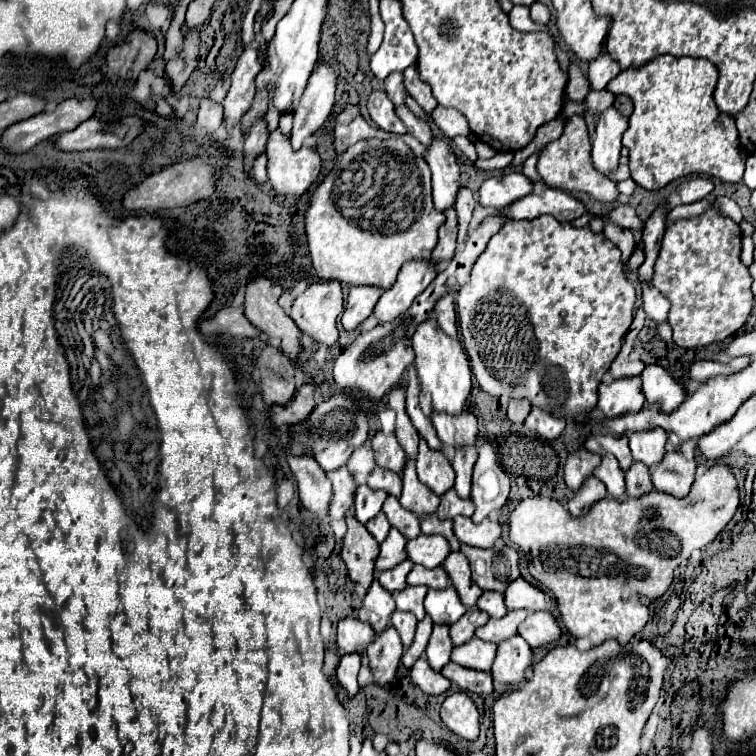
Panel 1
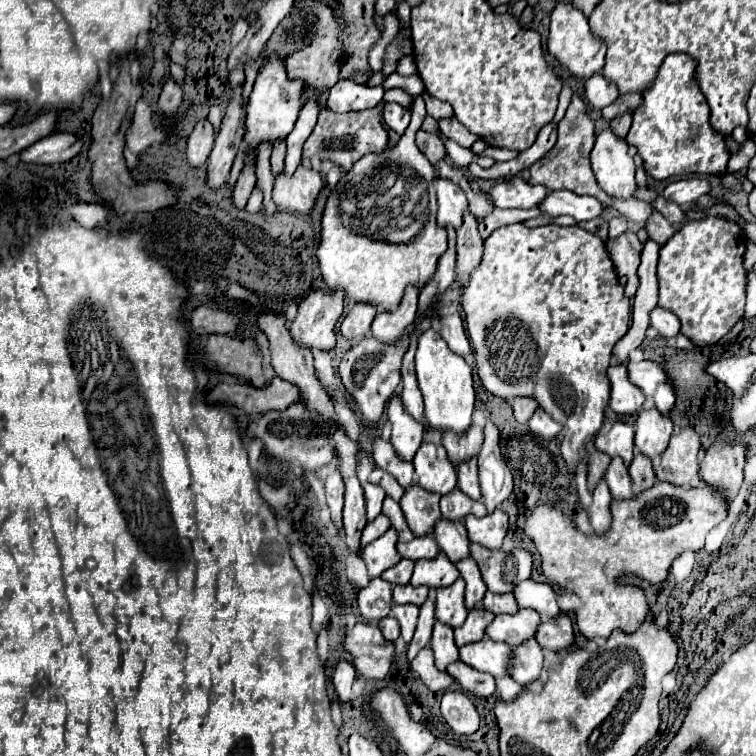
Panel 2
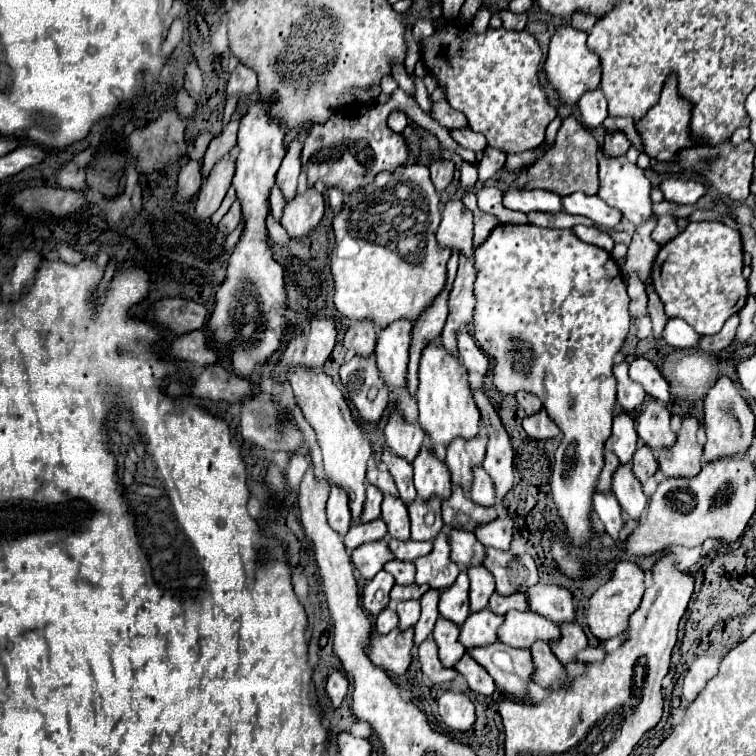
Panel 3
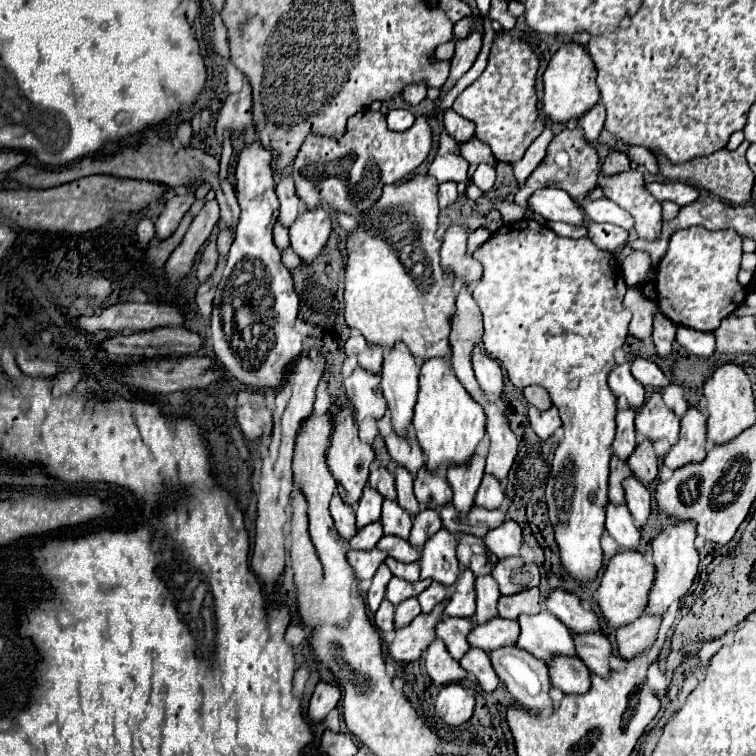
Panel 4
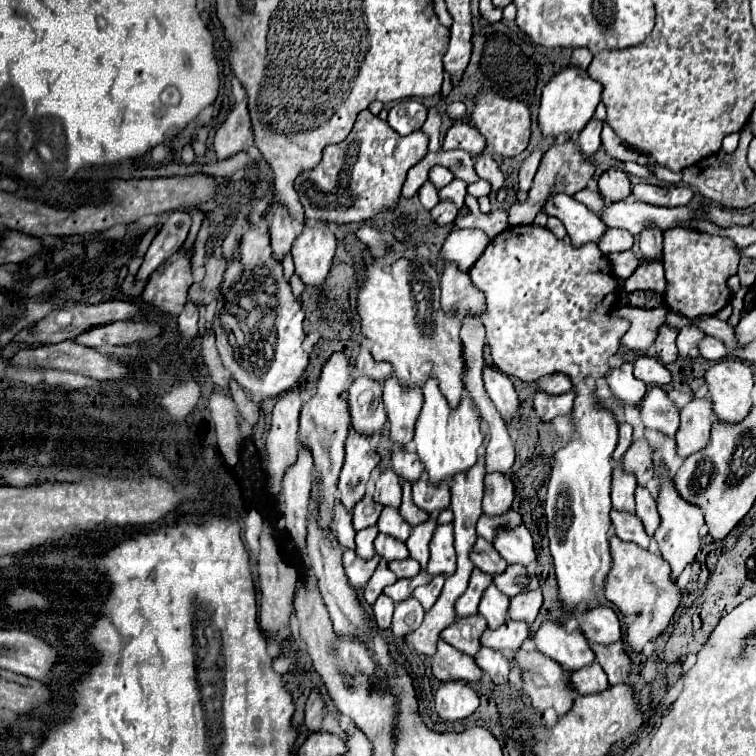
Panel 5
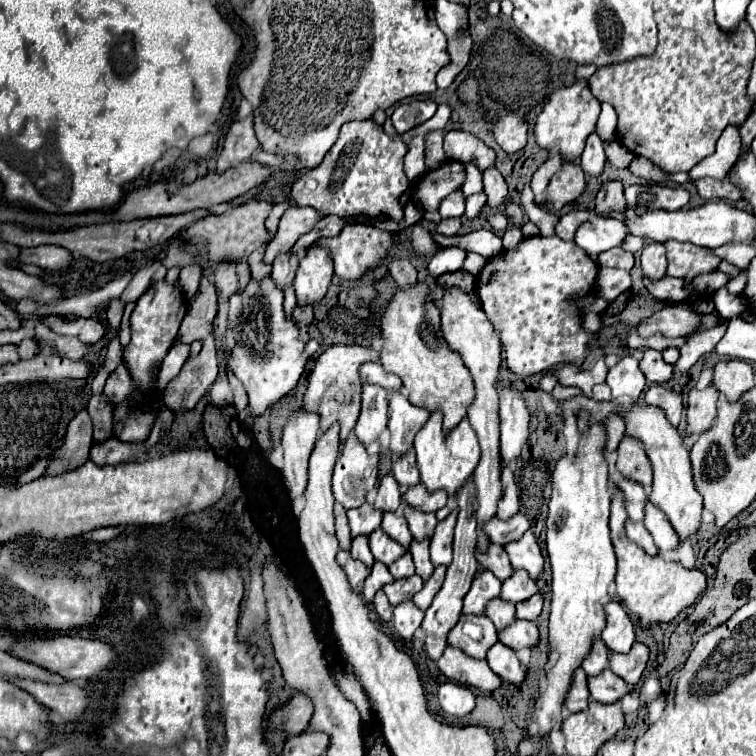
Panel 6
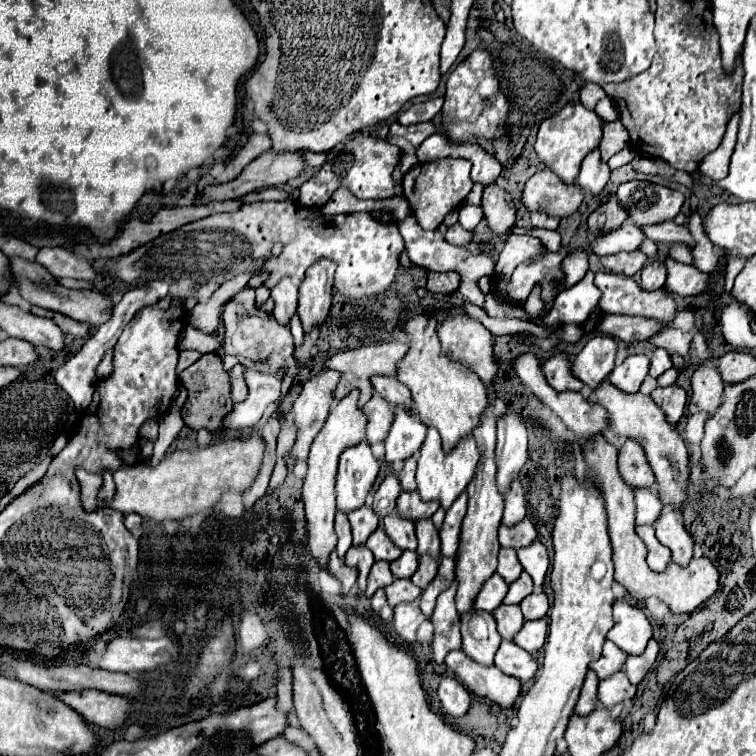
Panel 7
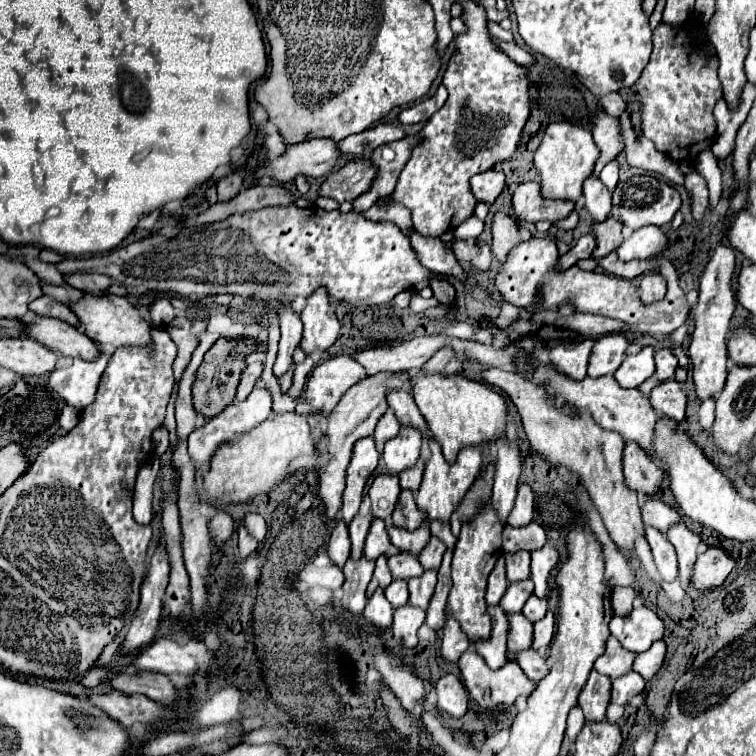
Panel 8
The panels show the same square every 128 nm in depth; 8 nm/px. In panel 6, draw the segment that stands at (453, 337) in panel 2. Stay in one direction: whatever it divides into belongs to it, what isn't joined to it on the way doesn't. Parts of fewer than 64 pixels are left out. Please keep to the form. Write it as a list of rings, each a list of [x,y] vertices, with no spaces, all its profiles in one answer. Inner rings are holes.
[[[504,388],[500,394],[500,456],[502,466],[520,458],[528,442],[530,412],[514,388]]]

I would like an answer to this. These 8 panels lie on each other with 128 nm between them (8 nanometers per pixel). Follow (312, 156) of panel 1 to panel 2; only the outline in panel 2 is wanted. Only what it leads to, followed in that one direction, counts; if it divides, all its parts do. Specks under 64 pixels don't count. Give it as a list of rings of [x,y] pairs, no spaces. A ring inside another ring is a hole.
[[[300,166],[294,176],[280,174],[274,182],[274,202],[278,202],[282,212],[296,216],[310,216],[318,192],[322,188],[320,172],[308,166]]]

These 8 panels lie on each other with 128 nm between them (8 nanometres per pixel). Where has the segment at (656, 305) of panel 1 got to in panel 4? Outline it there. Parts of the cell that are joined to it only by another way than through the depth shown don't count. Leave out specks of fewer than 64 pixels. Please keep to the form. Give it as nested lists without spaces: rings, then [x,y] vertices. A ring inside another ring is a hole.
[[[678,326],[676,340],[686,350],[696,354],[698,358],[710,358],[714,354],[714,350],[716,350],[716,342],[714,342],[714,334],[712,332],[696,332],[692,328]]]

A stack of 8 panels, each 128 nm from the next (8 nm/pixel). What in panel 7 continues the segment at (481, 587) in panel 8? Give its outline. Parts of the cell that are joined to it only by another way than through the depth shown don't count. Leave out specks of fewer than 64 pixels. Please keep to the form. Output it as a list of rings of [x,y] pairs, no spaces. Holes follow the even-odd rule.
[[[492,406],[482,414],[480,426],[474,430],[474,438],[480,448],[480,462],[472,482],[468,484],[468,512],[460,530],[460,548],[456,558],[456,610],[460,614],[472,610],[472,602],[480,592],[480,586],[496,572],[496,554],[500,550],[498,544],[498,528],[502,524],[504,498],[496,488],[496,462],[494,462],[494,446],[496,446],[496,418],[492,414]]]

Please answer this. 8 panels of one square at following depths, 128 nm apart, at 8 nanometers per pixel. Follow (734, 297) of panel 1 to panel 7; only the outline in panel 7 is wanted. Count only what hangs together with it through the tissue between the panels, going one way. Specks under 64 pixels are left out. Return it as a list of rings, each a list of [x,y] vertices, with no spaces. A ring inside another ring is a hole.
[[[672,244],[670,248],[670,256],[678,262],[684,262],[684,264],[692,264],[692,254],[690,254],[690,248],[686,248],[684,244]]]

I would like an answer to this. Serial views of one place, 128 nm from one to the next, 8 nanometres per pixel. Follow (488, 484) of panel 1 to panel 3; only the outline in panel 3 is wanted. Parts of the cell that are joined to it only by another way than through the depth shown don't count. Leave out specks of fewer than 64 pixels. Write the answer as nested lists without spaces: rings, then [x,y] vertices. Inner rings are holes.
[[[472,388],[472,398],[478,404],[478,408],[482,412],[482,422],[490,434],[486,460],[484,460],[482,468],[490,474],[494,488],[496,488],[496,500],[500,502],[506,496],[506,492],[512,488],[512,482],[514,482],[514,474],[512,474],[514,448],[512,448],[510,436],[502,424],[502,418],[498,414],[498,410],[492,406],[490,398],[480,388]]]

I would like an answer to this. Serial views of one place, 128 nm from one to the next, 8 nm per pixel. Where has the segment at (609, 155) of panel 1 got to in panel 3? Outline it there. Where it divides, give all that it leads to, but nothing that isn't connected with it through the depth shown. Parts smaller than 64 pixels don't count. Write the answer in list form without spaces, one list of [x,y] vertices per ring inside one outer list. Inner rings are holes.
[[[602,150],[598,152],[598,162],[600,162],[600,190],[598,190],[598,196],[618,208],[624,218],[628,218],[634,226],[642,226],[650,216],[652,216],[652,198],[650,198],[650,190],[652,190],[652,184],[650,180],[644,176],[644,172],[628,162],[626,156],[622,158],[606,158],[602,154]]]

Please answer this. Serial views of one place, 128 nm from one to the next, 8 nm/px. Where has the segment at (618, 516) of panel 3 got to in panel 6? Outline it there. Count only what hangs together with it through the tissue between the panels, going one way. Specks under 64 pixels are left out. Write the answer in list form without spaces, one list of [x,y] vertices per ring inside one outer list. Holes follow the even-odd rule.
[[[626,522],[626,534],[628,534],[628,538],[632,542],[642,546],[648,554],[652,554],[652,556],[658,554],[658,548],[652,542],[652,536],[648,534],[648,530],[646,530],[646,526],[642,522]]]

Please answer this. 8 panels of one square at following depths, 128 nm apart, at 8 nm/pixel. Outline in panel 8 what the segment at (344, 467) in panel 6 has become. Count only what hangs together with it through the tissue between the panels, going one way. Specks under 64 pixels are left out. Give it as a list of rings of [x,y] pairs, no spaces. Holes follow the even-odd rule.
[[[372,436],[358,440],[354,444],[352,460],[346,470],[346,488],[342,494],[342,518],[344,518],[346,526],[352,522],[352,518],[356,516],[356,512],[360,508],[364,484],[370,478],[370,474],[376,470],[378,458],[380,458],[380,454],[376,450],[376,442]]]

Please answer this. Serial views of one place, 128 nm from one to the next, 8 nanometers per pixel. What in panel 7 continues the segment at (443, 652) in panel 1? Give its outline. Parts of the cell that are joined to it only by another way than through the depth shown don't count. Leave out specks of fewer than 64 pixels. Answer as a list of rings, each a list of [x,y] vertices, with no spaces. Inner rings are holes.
[[[490,612],[462,614],[462,650],[484,666],[494,666],[494,654],[502,638],[496,630],[496,620]]]

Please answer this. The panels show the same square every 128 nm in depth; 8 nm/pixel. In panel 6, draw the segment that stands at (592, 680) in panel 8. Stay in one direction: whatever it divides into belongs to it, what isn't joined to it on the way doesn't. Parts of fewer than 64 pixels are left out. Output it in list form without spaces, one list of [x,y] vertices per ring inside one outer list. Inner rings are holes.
[[[578,668],[578,670],[574,672],[572,688],[570,688],[568,698],[566,698],[566,708],[568,708],[570,712],[580,712],[580,710],[586,710],[586,708],[588,708],[588,702],[590,702],[588,676],[584,674],[582,668]]]

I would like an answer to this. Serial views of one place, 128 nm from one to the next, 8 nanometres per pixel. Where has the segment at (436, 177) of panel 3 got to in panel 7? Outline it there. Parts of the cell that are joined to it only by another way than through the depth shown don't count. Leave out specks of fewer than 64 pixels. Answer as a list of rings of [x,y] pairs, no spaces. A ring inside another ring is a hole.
[[[454,224],[454,226],[448,228],[448,232],[446,232],[446,240],[448,240],[450,244],[454,244],[454,246],[466,248],[468,244],[474,244],[474,234],[468,232],[468,230],[464,230],[460,224]]]

